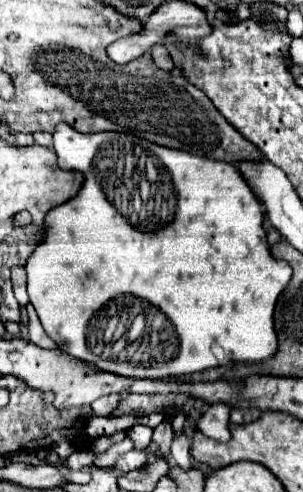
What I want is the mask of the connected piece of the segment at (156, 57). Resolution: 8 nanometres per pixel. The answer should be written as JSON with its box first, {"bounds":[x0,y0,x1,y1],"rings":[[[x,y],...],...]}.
{"bounds":[151,45,173,71],"rings":[[[155,45],[151,49],[151,57],[153,57],[153,63],[157,67],[161,67],[165,71],[171,71],[173,69],[173,61],[171,61],[171,57],[169,57],[169,53],[167,53],[167,49],[163,45]]]}

